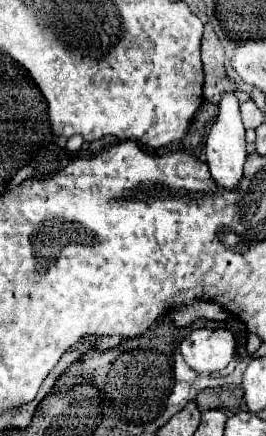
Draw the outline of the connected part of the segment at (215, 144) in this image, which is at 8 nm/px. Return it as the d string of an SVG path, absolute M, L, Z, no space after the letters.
M227 89L221 95L217 119L211 127L207 143L205 143L205 153L207 153L207 165L209 165L209 171L211 171L211 177L227 189L237 187L237 183L243 177L243 161L247 157L247 141L245 141L241 111L239 111L239 99L235 97L233 89Z

